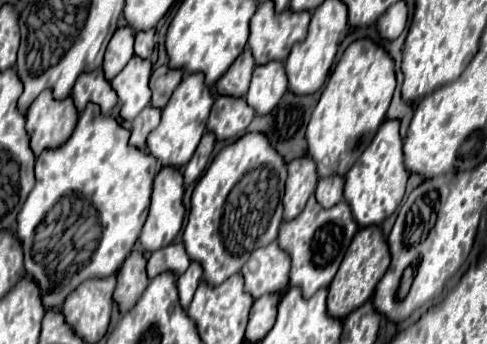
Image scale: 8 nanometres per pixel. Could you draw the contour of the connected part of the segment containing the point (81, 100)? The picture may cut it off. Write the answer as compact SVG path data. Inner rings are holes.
M101 69L83 73L75 87L73 87L73 101L79 113L85 111L87 103L97 103L101 107L103 115L109 115L111 109L117 105L117 93L113 93L109 81L105 81L105 75Z

